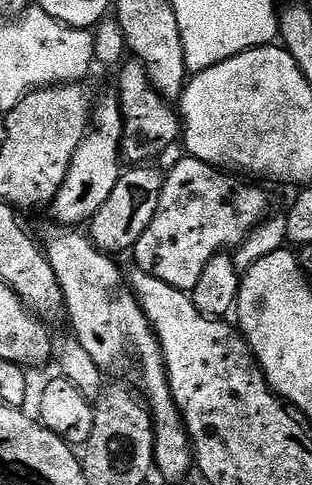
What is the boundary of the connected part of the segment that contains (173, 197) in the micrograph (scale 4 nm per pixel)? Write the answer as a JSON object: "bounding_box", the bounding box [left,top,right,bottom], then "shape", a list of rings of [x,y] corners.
{"bounding_box":[134,156,272,292],"shape":[[[184,156],[181,162],[173,164],[172,171],[167,171],[162,196],[158,200],[158,212],[154,212],[150,228],[142,232],[138,244],[134,247],[135,265],[174,288],[191,292],[194,284],[198,284],[198,276],[202,276],[202,268],[210,264],[212,257],[221,252],[235,251],[236,247],[242,245],[269,217],[268,209],[271,208],[272,202],[263,188],[265,189],[263,185],[233,176],[202,160]]]}

